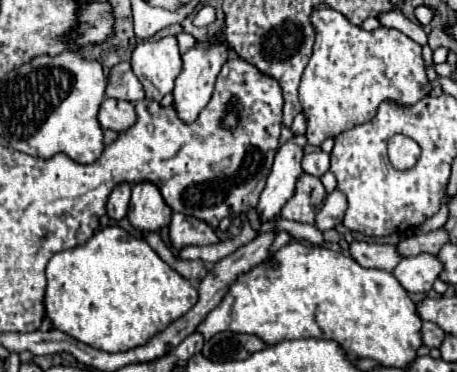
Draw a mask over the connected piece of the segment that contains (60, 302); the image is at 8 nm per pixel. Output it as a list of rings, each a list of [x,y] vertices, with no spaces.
[[[118,225],[94,233],[86,245],[56,253],[48,263],[46,277],[46,315],[52,319],[52,325],[62,333],[70,333],[70,337],[106,353],[124,353],[146,345],[156,333],[164,331],[198,301],[198,291],[188,279],[164,263],[144,239],[132,237]]]

